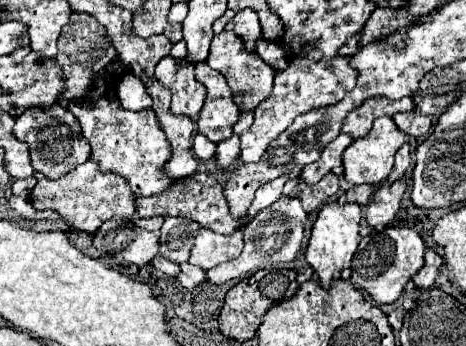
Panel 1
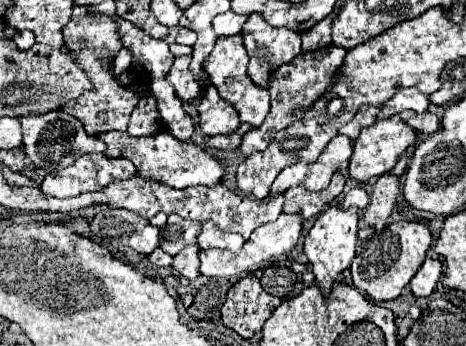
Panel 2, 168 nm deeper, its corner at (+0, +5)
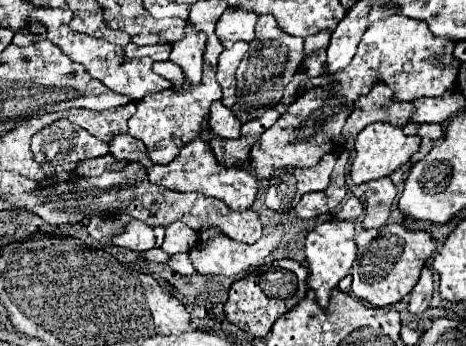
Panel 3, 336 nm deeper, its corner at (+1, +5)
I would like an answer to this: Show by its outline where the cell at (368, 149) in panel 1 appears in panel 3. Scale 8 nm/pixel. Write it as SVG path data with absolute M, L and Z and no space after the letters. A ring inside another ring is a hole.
M372 123L372 125L364 127L364 131L360 131L360 135L356 139L356 157L354 157L352 169L350 169L352 181L356 185L362 185L372 179L390 177L396 169L400 169L402 165L406 165L410 161L410 157L418 151L418 147L420 147L420 137L404 135L404 131L396 125Z

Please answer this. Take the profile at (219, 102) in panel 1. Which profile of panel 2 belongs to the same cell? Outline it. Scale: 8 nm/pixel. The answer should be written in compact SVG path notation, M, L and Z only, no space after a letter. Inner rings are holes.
M201 69L201 75L205 79L205 91L199 101L199 127L205 135L219 135L219 133L233 133L239 127L237 109L223 101L217 93L217 89L211 85L209 75Z

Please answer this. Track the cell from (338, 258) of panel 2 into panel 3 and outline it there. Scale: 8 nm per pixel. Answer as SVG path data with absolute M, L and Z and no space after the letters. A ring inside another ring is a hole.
M328 221L318 225L306 237L306 261L308 261L308 287L316 293L316 303L328 307L330 291L338 285L342 277L350 273L352 263L356 261L356 243L354 243L354 221Z

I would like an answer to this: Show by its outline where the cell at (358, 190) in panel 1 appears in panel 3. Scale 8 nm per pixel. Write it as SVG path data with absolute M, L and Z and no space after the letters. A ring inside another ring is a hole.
M350 197L346 203L344 203L344 207L338 211L338 215L336 215L336 219L350 219L350 221L354 221L354 219L358 219L358 215L362 213L362 203L356 199L356 197Z

